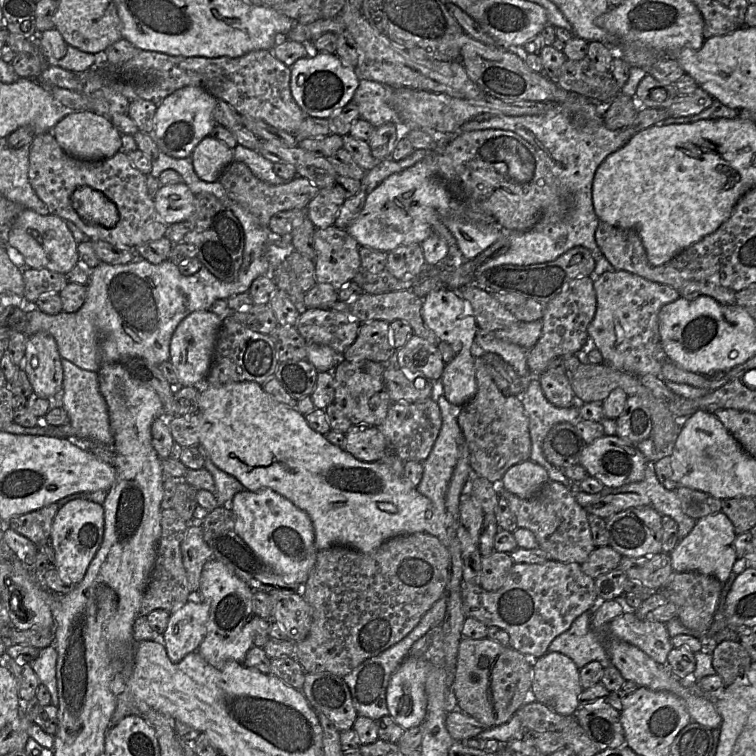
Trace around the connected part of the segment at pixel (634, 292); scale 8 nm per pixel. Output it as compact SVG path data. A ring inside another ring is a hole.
M624 270L604 272L594 280L596 293L596 313L588 326L589 346L594 346L602 354L603 362L612 368L635 376L651 374L660 376L660 371L668 357L663 349L659 333L659 312L661 308L680 298L673 287L644 279Z

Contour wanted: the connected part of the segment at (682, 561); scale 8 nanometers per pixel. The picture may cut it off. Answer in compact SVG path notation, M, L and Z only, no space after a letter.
M719 511L696 520L693 529L669 553L674 572L698 572L725 583L737 560L734 548L736 533L728 517Z

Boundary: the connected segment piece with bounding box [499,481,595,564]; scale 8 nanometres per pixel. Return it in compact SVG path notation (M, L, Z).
M548 481L528 499L519 498L499 486L499 496L507 501L517 527L528 529L534 534L538 547L546 553L548 560L582 564L594 550L588 514L566 486Z

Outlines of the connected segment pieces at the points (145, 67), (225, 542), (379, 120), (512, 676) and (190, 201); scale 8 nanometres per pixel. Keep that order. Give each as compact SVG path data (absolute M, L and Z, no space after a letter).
M266 49L254 50L235 58L172 56L140 50L122 63L95 62L88 69L88 74L94 74L104 86L119 92L128 100L143 99L155 104L186 86L199 87L229 104L241 116L262 120L290 134L295 134L307 116L292 96L290 67Z
M222 506L210 511L203 519L201 528L204 540L212 551L214 559L223 563L234 575L245 582L252 590L272 592L280 590L292 590L301 592L303 585L287 583L283 577L266 565L262 559L242 540L237 534L234 517L228 508Z
M360 79L352 99L359 108L360 118L368 121L374 128L386 123L397 124L399 120L390 110L392 106L389 103L389 94L392 90L394 89L382 83Z
M487 637L473 640L462 638L458 645L457 663L454 669L451 694L456 709L492 728L504 724L525 704L535 701L531 696L533 659L524 656L510 646L505 647Z
M184 182L162 185L153 201L167 225L186 221L195 212L195 194Z

